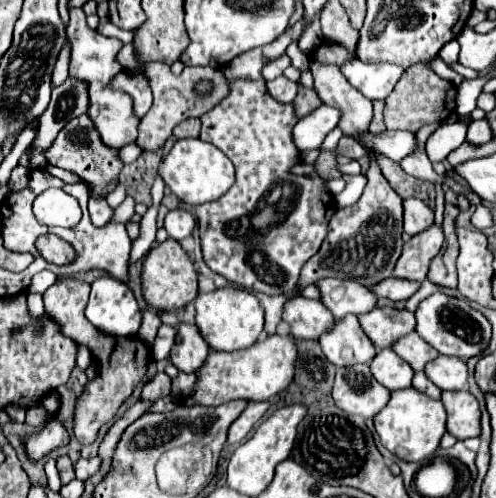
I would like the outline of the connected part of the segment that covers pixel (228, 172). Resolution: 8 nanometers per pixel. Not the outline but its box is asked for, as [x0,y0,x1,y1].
[160,138,234,206]

